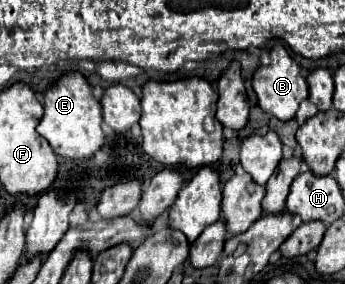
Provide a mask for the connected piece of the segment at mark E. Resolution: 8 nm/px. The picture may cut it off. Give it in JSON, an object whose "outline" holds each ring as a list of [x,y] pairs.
{"outline":[[[66,72],[54,80],[44,92],[44,116],[38,124],[38,132],[48,140],[58,156],[84,160],[90,158],[104,144],[100,102],[92,96],[88,80],[80,72]]]}

